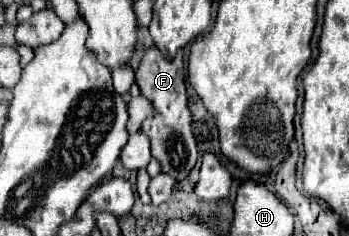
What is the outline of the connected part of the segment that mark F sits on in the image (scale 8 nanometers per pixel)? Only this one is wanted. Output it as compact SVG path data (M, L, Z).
M150 47L136 69L134 81L140 87L140 93L152 101L158 111L156 119L148 119L142 125L142 131L150 137L152 157L160 161L162 173L168 173L176 181L184 181L198 161L196 137L192 133L192 113L188 109L188 93L184 85L184 55L178 53L174 59L166 59L158 47Z

